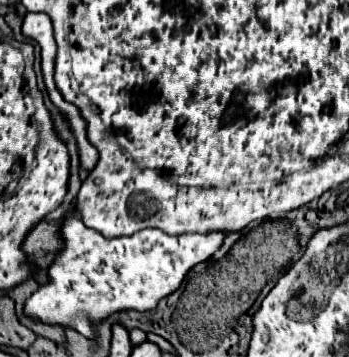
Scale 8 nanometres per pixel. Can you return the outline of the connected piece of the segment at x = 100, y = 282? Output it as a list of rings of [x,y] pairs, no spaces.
[[[67,212],[63,218],[63,226],[59,228],[61,234],[61,248],[53,260],[53,264],[47,270],[49,282],[47,286],[39,286],[27,300],[23,314],[27,318],[39,320],[43,324],[57,324],[63,328],[71,328],[79,332],[81,336],[95,340],[97,338],[97,324],[107,320],[109,316],[125,310],[153,310],[161,298],[173,294],[187,272],[201,262],[207,262],[213,258],[213,254],[223,246],[225,238],[229,236],[223,230],[207,232],[207,234],[179,234],[179,236],[167,236],[161,230],[155,228],[145,228],[133,236],[121,236],[121,238],[103,238],[99,232],[87,228],[77,212]]]

